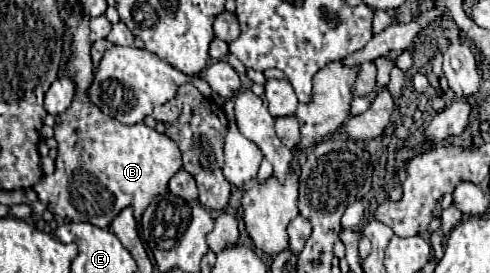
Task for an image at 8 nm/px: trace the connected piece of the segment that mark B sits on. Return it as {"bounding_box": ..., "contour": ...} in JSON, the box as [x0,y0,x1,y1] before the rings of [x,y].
{"bounding_box":[33,97,181,229],"contour":[[[75,97],[75,101],[71,103],[71,107],[67,111],[63,111],[59,115],[59,123],[55,125],[55,139],[59,143],[57,147],[57,159],[55,159],[55,171],[51,175],[43,175],[41,181],[33,187],[39,201],[53,213],[53,215],[59,215],[59,217],[65,217],[65,219],[71,219],[71,221],[85,221],[85,223],[91,223],[91,225],[97,225],[101,229],[109,229],[109,225],[113,223],[113,219],[125,209],[125,207],[133,207],[135,211],[135,219],[139,221],[143,211],[147,209],[147,205],[151,203],[151,199],[155,199],[159,193],[163,193],[167,189],[167,183],[169,179],[181,169],[181,155],[179,155],[179,147],[167,137],[167,135],[161,135],[157,133],[155,129],[149,129],[145,123],[137,123],[137,125],[121,125],[117,119],[111,119],[107,115],[103,115],[89,99],[85,97]]]}

